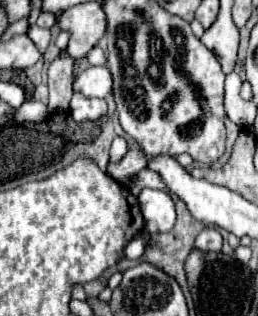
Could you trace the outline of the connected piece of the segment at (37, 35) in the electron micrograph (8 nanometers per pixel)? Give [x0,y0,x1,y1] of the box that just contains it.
[28,28,50,52]

